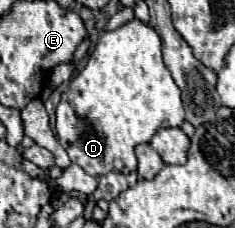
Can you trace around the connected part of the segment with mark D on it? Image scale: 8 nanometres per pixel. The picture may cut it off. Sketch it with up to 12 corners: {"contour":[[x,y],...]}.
{"contour":[[103,32],[57,106],[91,176],[185,120],[157,32]]}

